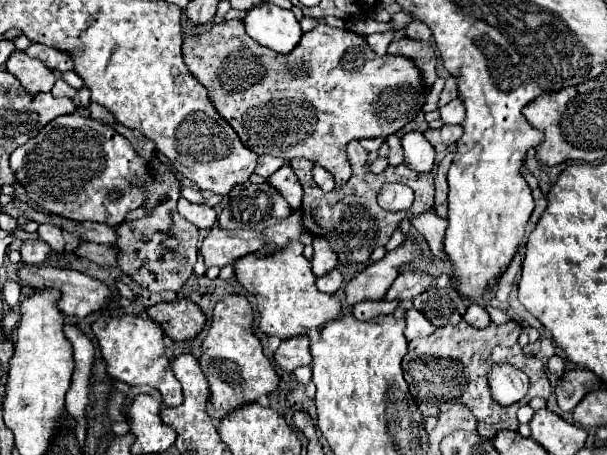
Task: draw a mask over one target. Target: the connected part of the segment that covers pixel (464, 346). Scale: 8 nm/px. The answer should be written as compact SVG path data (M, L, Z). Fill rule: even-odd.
M461 321L459 325L437 327L435 333L431 333L429 337L409 341L409 351L403 357L403 373L409 385L409 393L417 401L421 413L425 417L429 415L437 417L441 411L449 409L449 405L463 403L477 417L477 433L483 439L491 439L499 429L517 431L519 427L515 415L517 409L527 405L529 399L533 397L551 395L549 379L545 379L545 365L541 363L541 359L529 357L521 351L521 345L517 343L519 333L521 333L519 323L507 323L507 325L491 323L487 329L475 329L465 321ZM501 363L521 369L531 383L527 397L523 397L513 405L501 405L491 397L487 373L493 365L501 365Z

